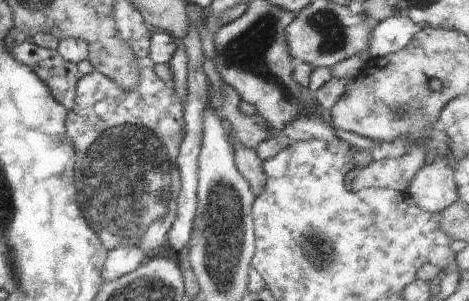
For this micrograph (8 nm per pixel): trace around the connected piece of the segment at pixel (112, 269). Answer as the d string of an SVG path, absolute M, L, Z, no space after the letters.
M122 246L108 252L106 263L102 268L103 282L112 281L126 275L151 258L141 247Z

